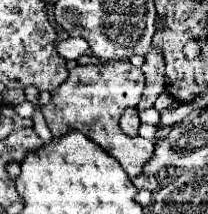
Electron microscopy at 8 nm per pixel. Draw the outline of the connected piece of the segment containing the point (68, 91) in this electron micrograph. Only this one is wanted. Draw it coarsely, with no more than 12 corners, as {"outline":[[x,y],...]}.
{"outline":[[77,65],[42,112],[54,138],[82,132],[134,178],[154,142],[118,122],[144,74]]}

